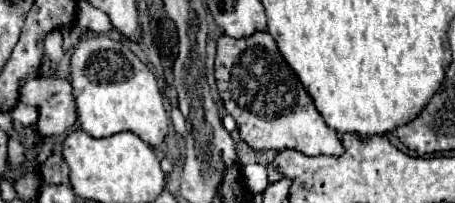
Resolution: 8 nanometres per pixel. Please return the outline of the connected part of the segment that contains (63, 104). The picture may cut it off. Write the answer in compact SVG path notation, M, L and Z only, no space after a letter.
M55 74L27 78L21 86L19 102L37 108L39 118L35 130L41 138L65 134L77 122L71 84Z

